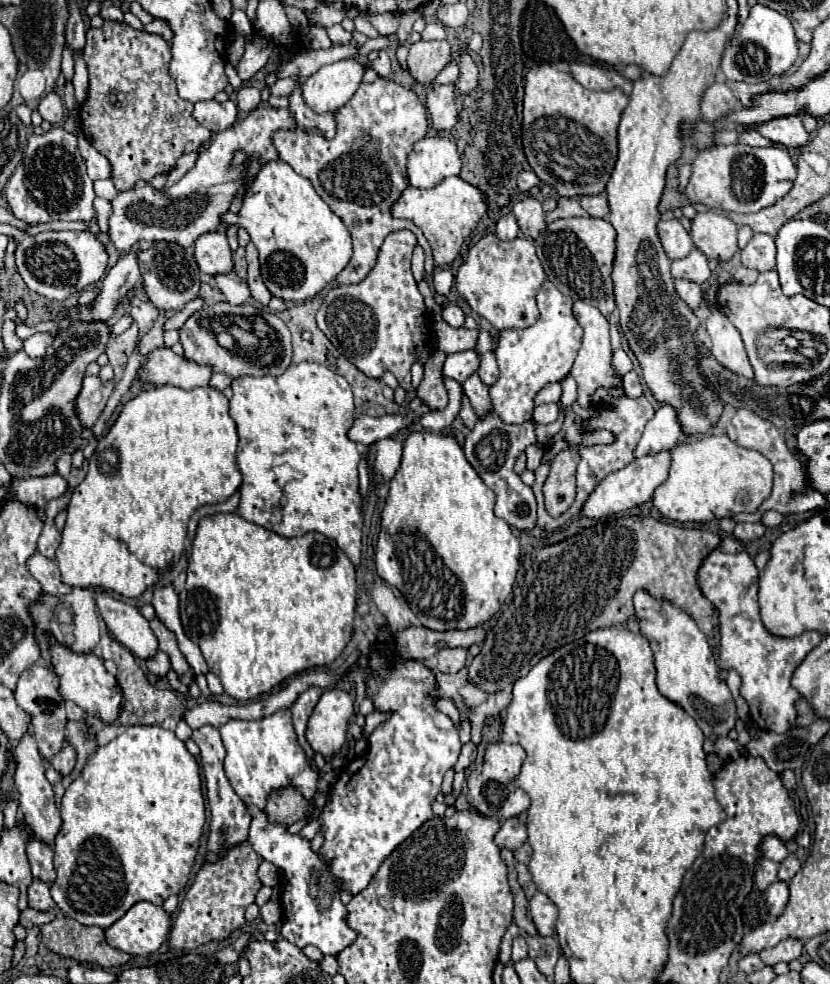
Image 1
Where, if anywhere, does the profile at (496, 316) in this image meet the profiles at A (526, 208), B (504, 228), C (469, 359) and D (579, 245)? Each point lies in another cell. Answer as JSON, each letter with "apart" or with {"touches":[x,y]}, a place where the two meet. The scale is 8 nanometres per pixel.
{"A":{"touches":[526,237]},"B":{"touches":[504,240]},"C":"apart","D":{"touches":[539,260]}}

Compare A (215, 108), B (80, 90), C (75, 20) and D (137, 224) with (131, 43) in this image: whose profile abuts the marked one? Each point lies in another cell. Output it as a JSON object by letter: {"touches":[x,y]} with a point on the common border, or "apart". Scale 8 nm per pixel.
{"A":{"touches":[199,122]},"B":{"touches":[87,76]},"C":{"touches":[84,39]},"D":{"touches":[134,186]}}

